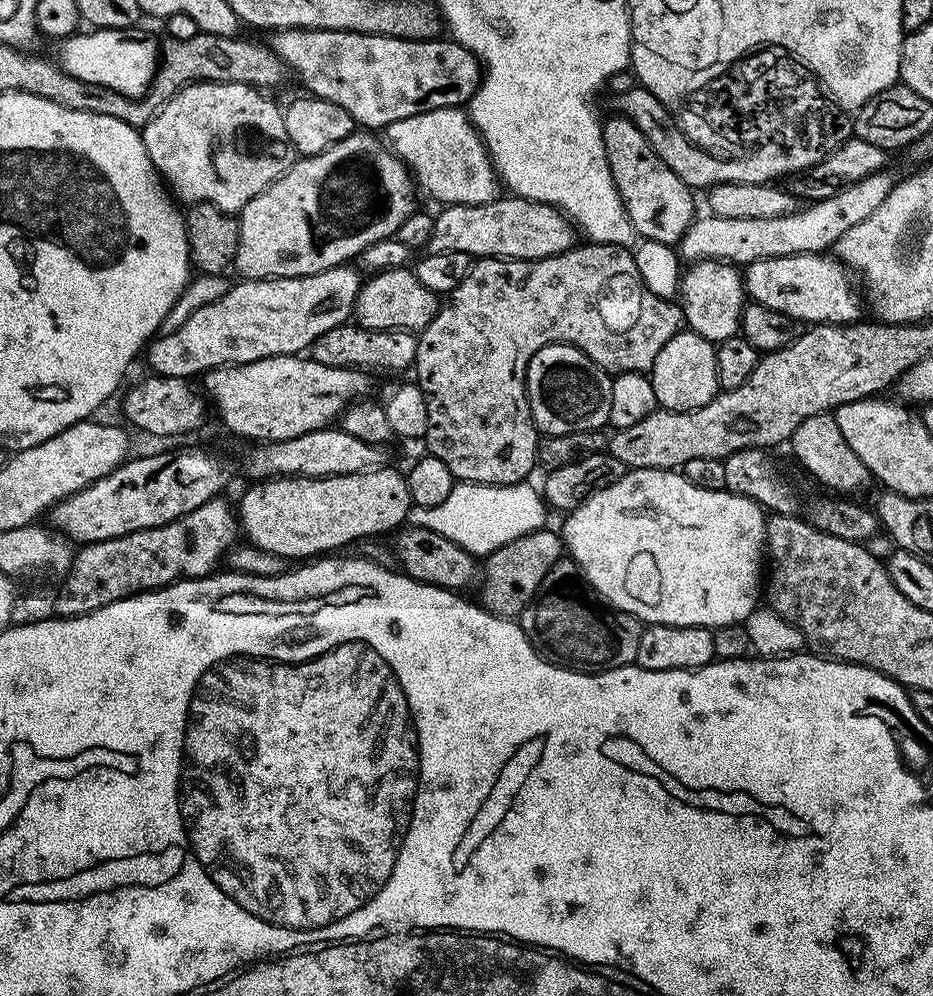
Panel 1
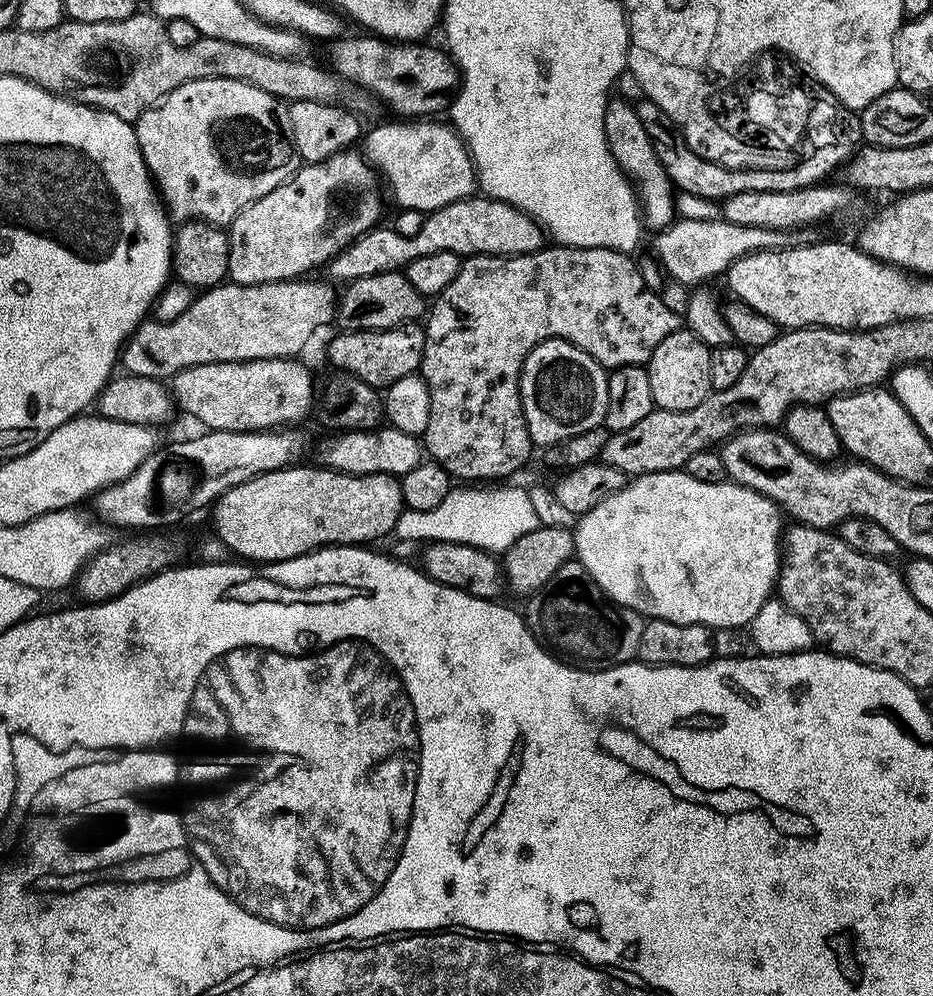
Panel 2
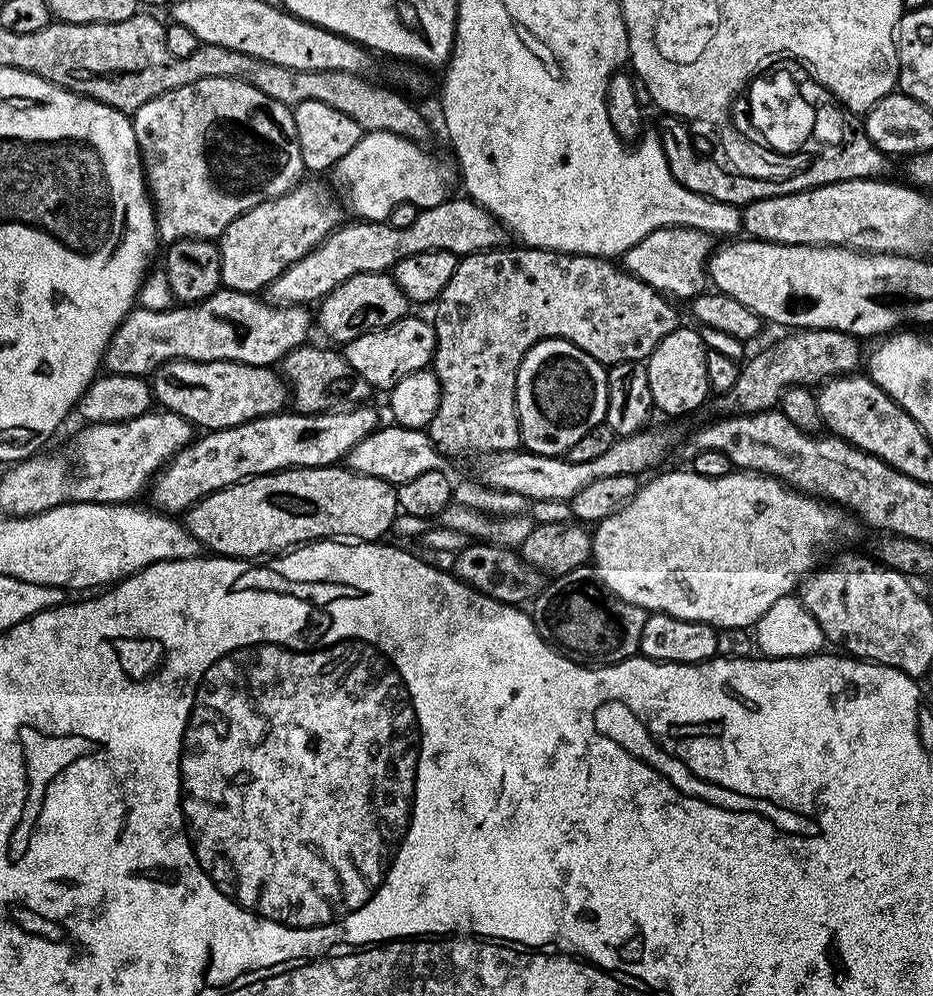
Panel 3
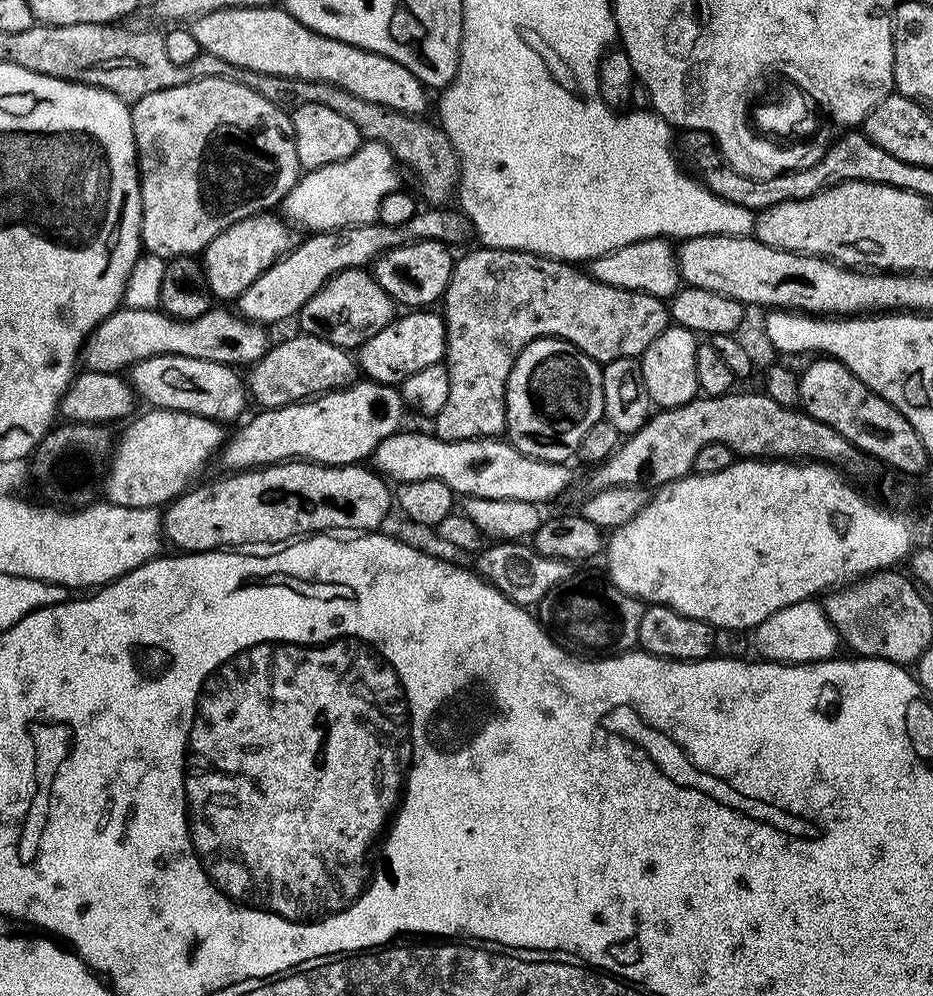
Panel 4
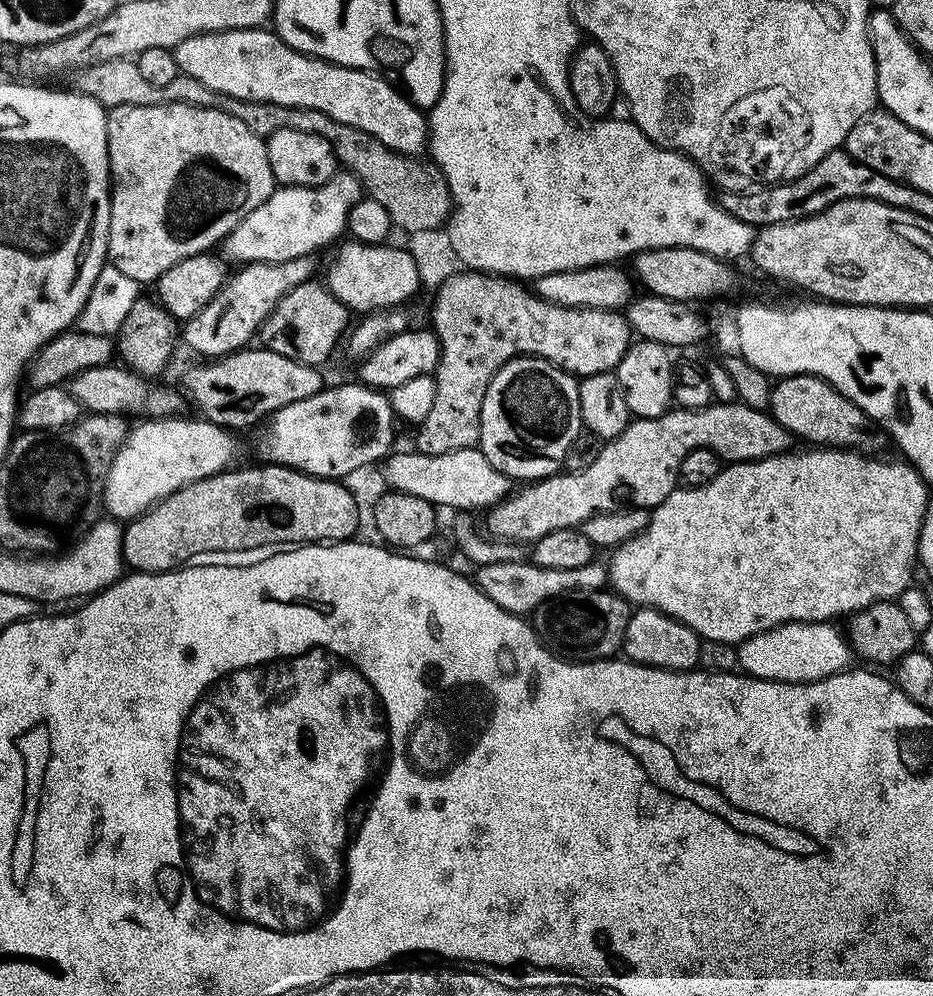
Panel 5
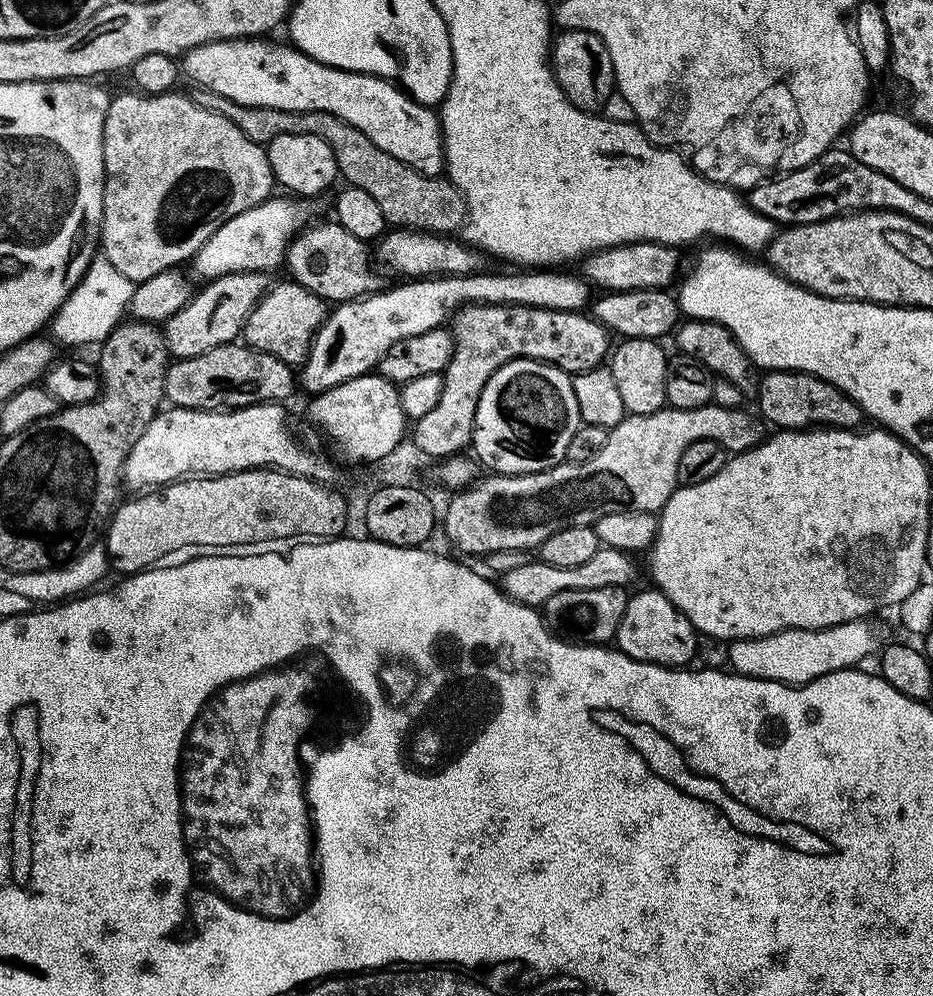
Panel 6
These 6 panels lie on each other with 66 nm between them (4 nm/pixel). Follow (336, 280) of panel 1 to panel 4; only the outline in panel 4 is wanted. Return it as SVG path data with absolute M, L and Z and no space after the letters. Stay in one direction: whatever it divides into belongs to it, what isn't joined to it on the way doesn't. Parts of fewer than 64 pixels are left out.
M121 306L111 312L85 340L82 349L83 367L85 364L89 368L87 371L92 374L120 374L151 356L189 356L229 366L248 366L261 360L270 347L270 339L260 329L263 327L224 308L227 307L212 306L200 317L183 320L161 310Z

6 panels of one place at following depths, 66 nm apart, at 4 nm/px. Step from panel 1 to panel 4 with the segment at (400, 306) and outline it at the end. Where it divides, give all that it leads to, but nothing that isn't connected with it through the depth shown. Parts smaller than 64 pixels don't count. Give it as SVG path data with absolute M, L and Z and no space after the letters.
M347 268L338 273L325 284L314 298L310 298L300 307L298 321L305 333L313 336L322 336L337 344L339 348L349 350L359 349L366 338L378 334L382 326L395 320L398 315L398 305L386 290L376 281L375 275L364 268Z

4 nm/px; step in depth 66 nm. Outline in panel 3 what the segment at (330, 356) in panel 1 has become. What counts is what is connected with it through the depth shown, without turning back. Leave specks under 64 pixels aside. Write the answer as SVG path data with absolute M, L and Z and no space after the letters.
M409 314L385 328L358 334L358 338L343 345L342 351L346 362L350 362L362 378L366 378L372 389L390 390L398 386L402 378L431 365L432 356L436 353L436 325L431 319L423 320L420 316Z

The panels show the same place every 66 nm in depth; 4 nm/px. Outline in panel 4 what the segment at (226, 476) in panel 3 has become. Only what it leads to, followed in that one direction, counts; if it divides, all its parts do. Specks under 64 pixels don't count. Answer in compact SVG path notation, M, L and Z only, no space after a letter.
M364 378L337 392L325 392L323 396L303 402L257 411L257 416L249 415L243 421L245 424L225 439L218 459L232 474L285 462L329 466L360 464L367 461L377 446L401 427L400 408L400 393L393 385L373 384Z

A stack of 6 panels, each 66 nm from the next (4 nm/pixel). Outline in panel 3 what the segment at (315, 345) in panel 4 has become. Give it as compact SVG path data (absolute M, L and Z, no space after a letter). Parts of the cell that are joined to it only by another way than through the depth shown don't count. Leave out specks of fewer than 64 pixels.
M305 342L286 353L280 361L278 368L290 385L290 400L295 411L343 410L363 405L367 401L364 399L373 395L374 389L368 385L366 378L362 378L362 374L358 374L358 370L354 370L354 366L350 366L350 362L346 362L343 351L332 348L315 348L312 342Z

